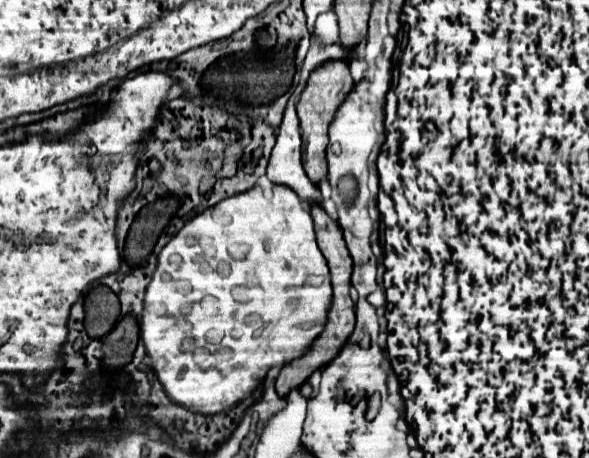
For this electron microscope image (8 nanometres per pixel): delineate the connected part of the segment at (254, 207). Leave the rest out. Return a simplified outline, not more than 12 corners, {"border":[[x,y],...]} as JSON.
{"border":[[260,185],[160,251],[140,337],[222,413],[312,345],[308,207]]}

